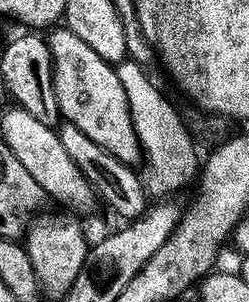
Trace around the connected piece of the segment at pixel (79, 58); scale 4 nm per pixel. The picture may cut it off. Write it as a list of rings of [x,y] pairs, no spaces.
[[[68,28],[50,29],[47,41],[49,55],[53,61],[53,87],[58,115],[64,121],[75,124],[75,128],[80,128],[88,138],[95,140],[99,148],[105,150],[113,146],[111,156],[115,156],[115,152],[121,152],[121,156],[116,154],[115,160],[133,166],[136,158],[138,161],[142,157],[141,141],[139,136],[135,136],[135,128],[121,128],[119,130],[121,134],[117,136],[117,146],[115,140],[111,144],[111,138],[115,136],[115,122],[113,122],[115,116],[129,110],[127,92],[123,92],[123,84],[119,84],[116,65],[103,60],[99,52],[95,52],[85,41],[79,40],[79,36],[75,36],[75,32],[71,32]]]

